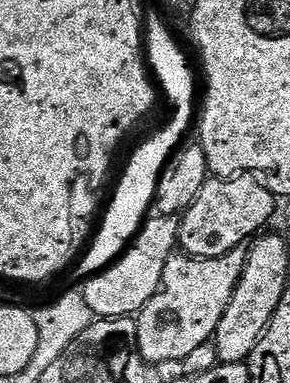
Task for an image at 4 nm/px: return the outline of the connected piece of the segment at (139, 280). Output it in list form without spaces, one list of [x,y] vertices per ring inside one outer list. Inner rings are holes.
[[[157,213],[151,214],[145,220],[127,246],[122,263],[119,263],[109,275],[100,273],[88,286],[84,301],[88,301],[88,309],[95,317],[103,319],[134,317],[144,305],[148,305],[148,301],[152,301],[158,286],[162,283],[164,265],[168,265],[168,261],[176,254],[178,224],[179,220],[175,216]]]

